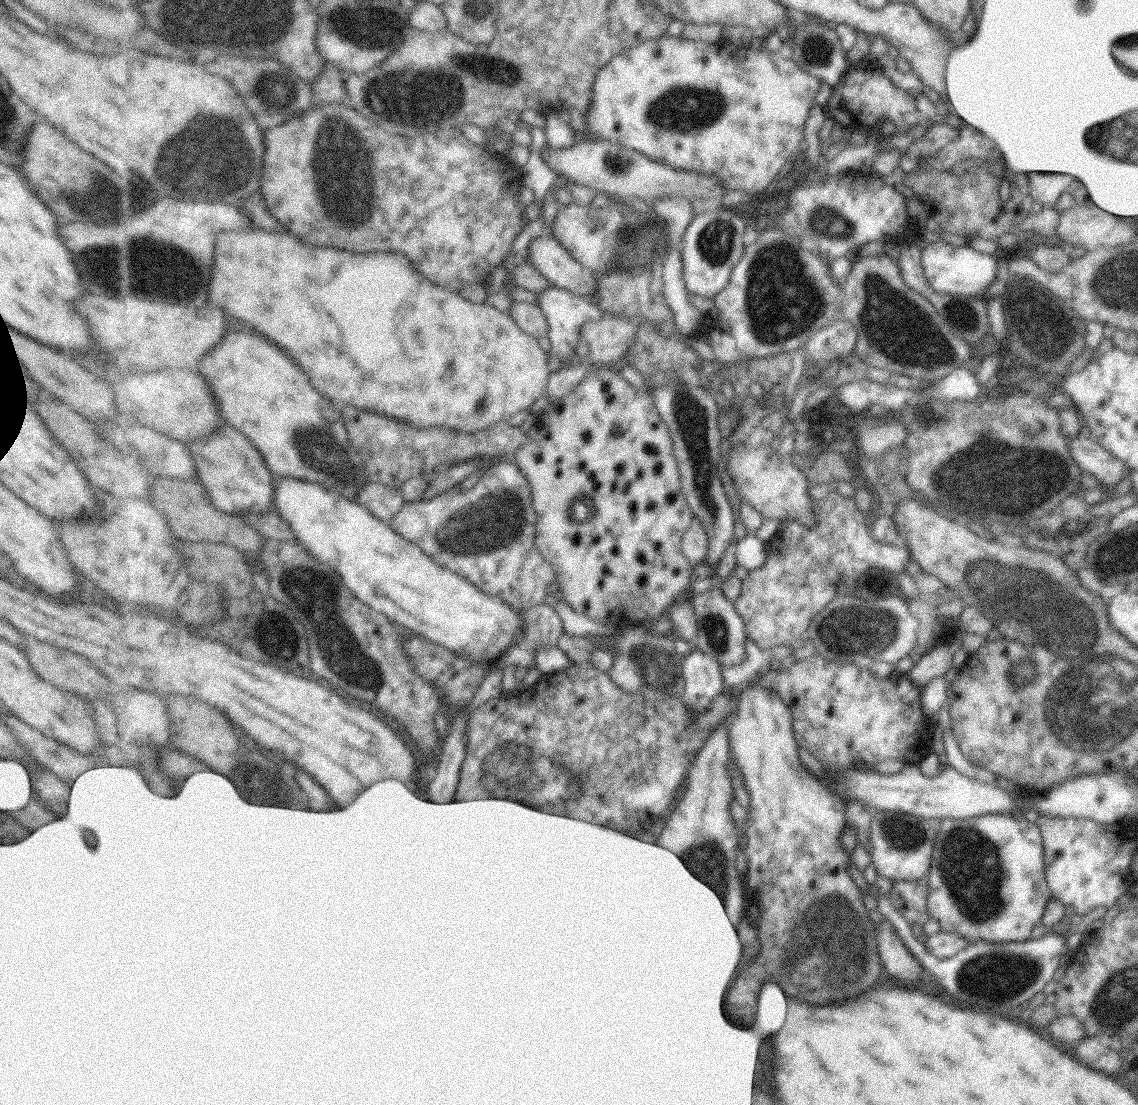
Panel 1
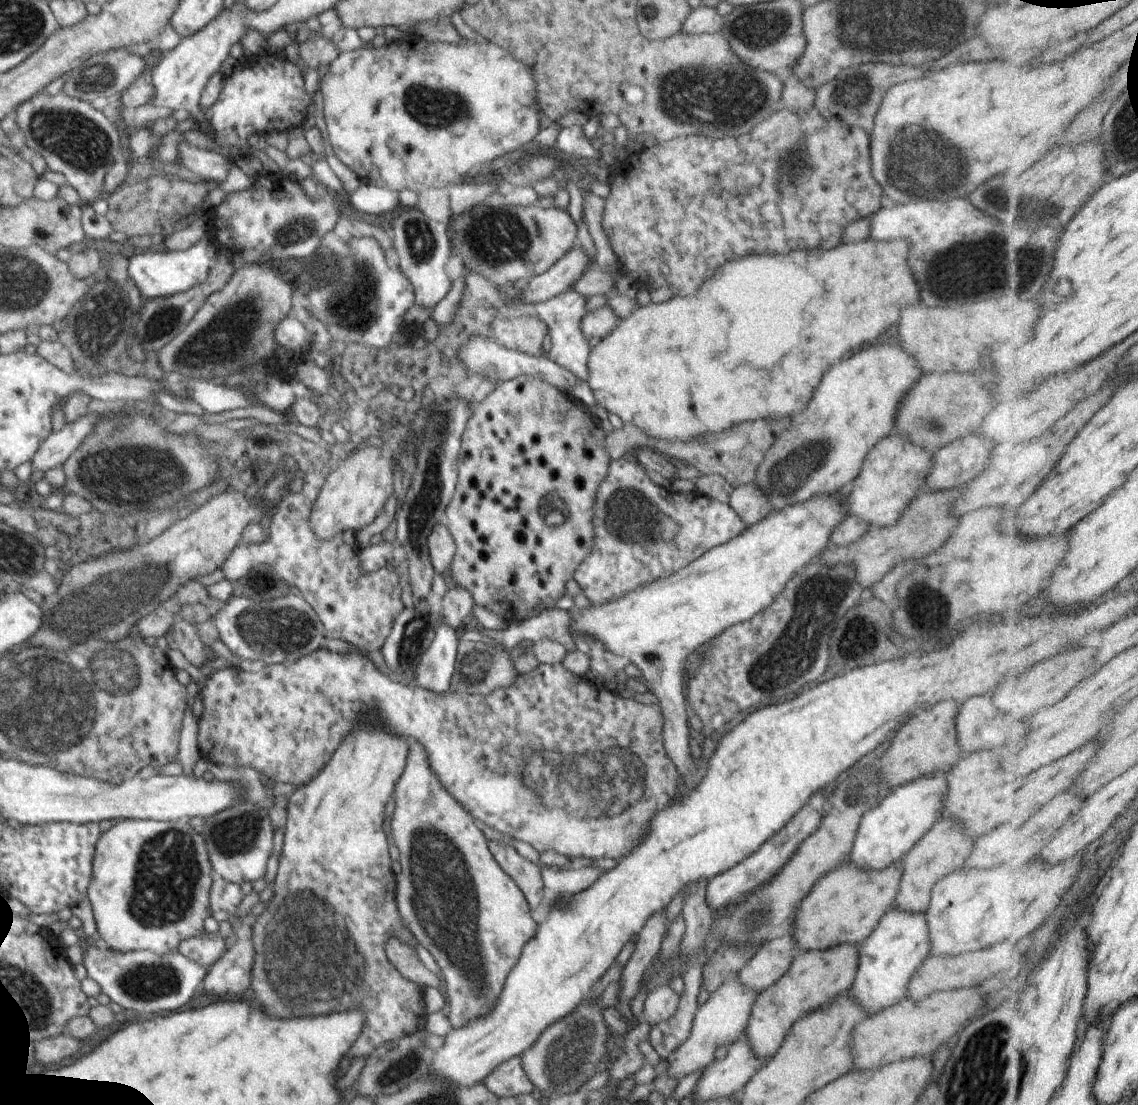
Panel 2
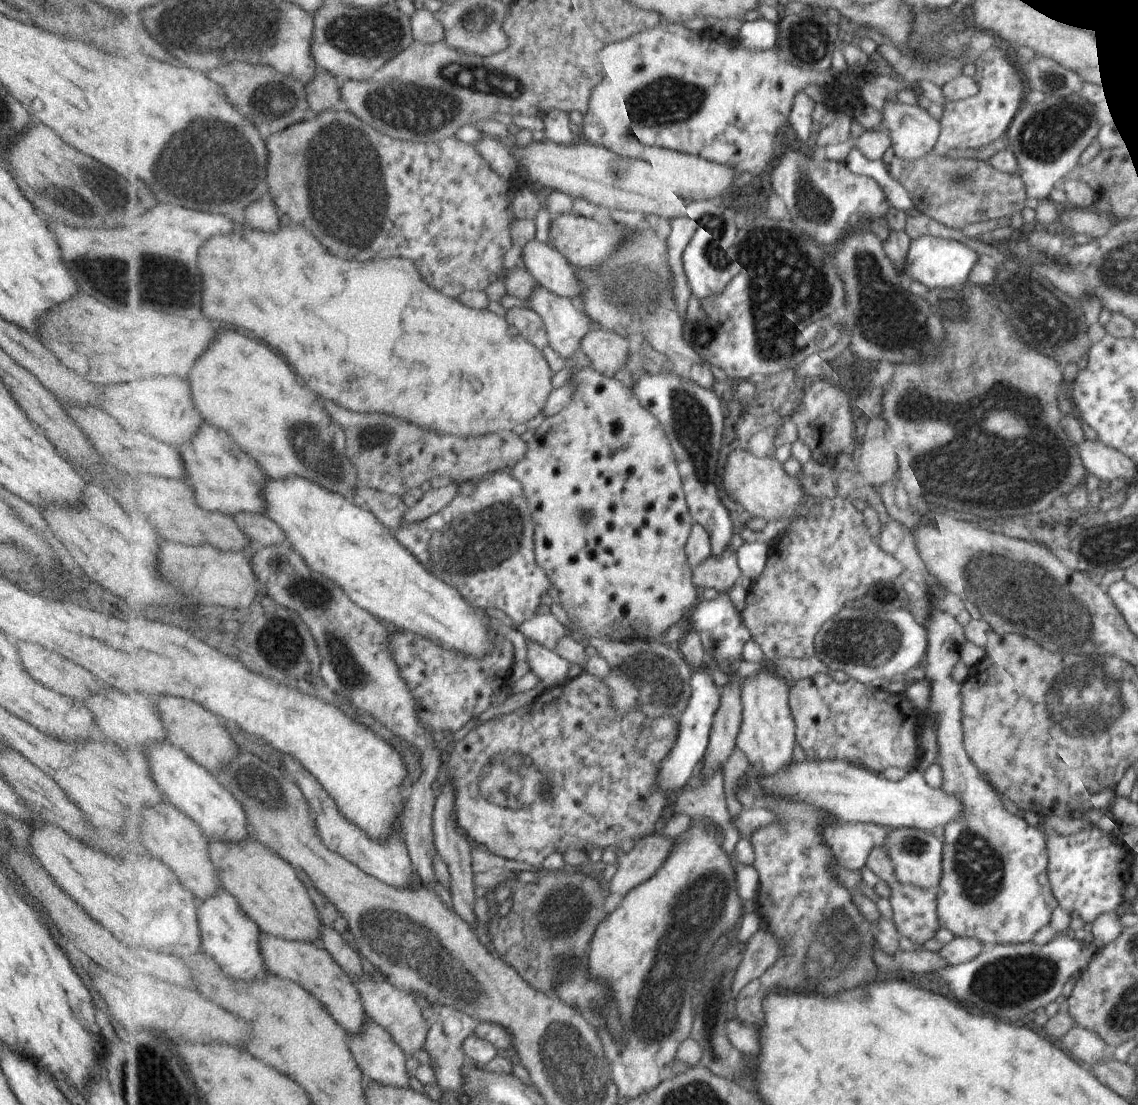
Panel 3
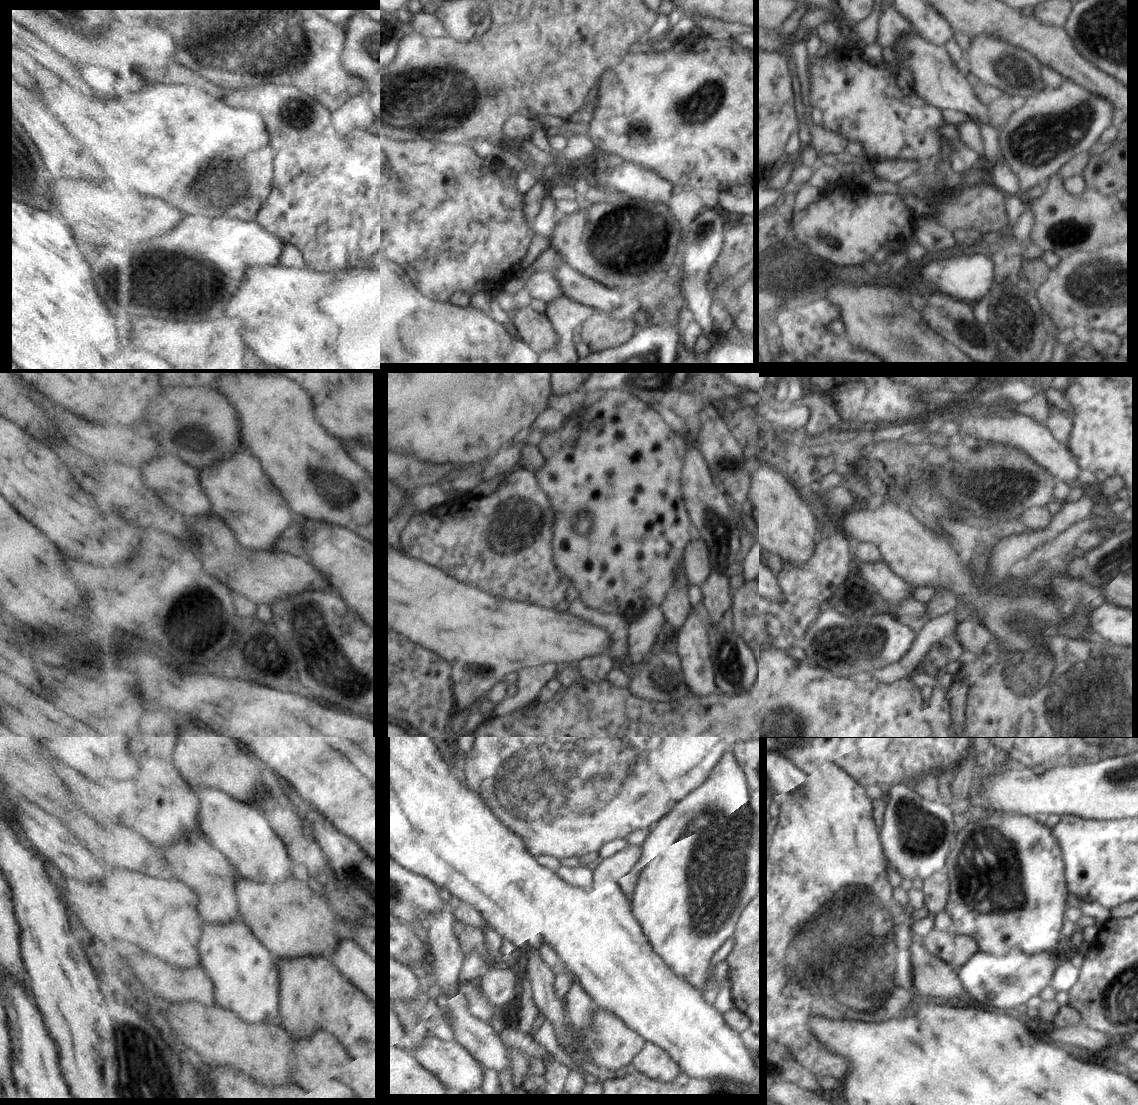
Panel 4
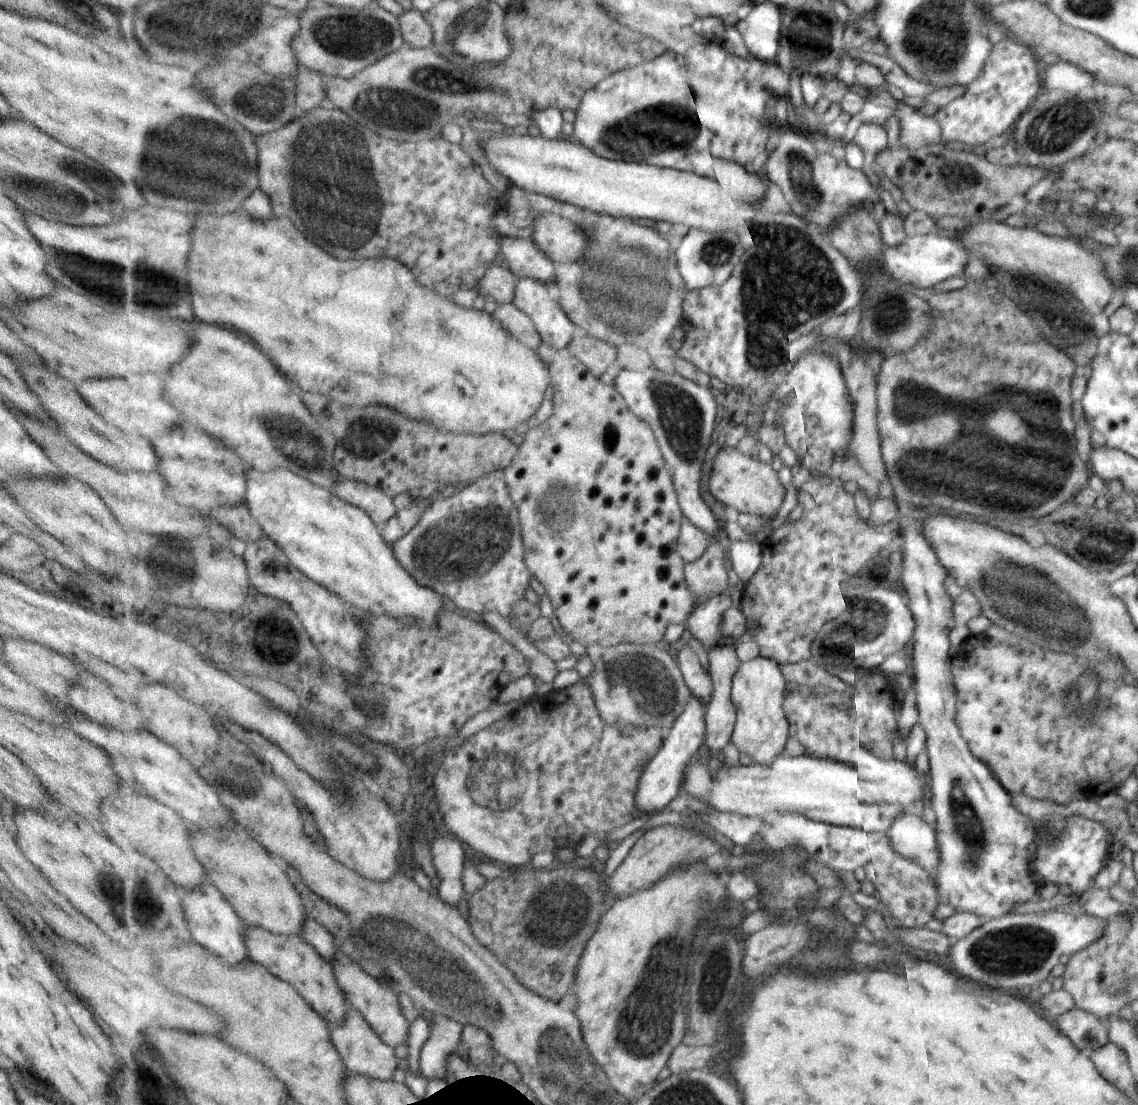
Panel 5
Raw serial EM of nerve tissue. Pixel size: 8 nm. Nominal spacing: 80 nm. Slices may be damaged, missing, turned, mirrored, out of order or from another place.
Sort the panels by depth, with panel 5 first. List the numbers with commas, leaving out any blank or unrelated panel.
5, 3, 1, 2, 4

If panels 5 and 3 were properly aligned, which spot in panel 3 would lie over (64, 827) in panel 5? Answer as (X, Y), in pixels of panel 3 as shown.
(68, 824)

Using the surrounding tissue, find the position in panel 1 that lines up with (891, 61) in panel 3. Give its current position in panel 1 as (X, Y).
(898, 71)

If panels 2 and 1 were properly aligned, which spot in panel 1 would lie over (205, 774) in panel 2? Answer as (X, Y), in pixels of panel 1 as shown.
(932, 774)

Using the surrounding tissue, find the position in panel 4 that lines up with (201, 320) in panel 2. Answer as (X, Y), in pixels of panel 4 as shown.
(913, 320)

